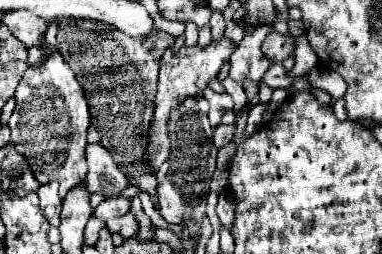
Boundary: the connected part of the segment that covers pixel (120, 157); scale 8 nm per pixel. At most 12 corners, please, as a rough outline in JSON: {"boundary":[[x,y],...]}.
{"boundary":[[59,18],[57,48],[101,144],[141,192],[159,58],[175,38],[133,38]]}

